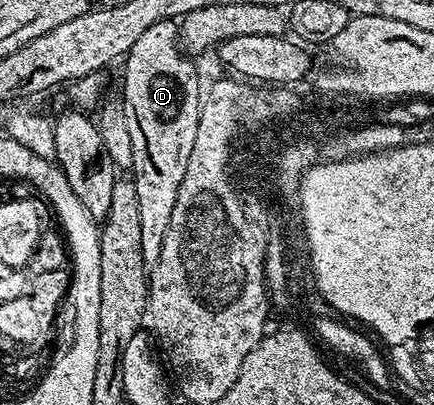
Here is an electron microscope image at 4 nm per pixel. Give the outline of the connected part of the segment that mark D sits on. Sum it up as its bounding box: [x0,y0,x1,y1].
[121,19,201,265]

